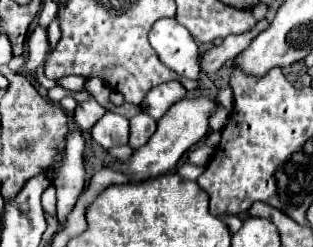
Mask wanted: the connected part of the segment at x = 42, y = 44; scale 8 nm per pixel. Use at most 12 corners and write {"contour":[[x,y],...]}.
{"contour":[[36,26],[28,38],[28,74],[48,54],[48,28]]}

